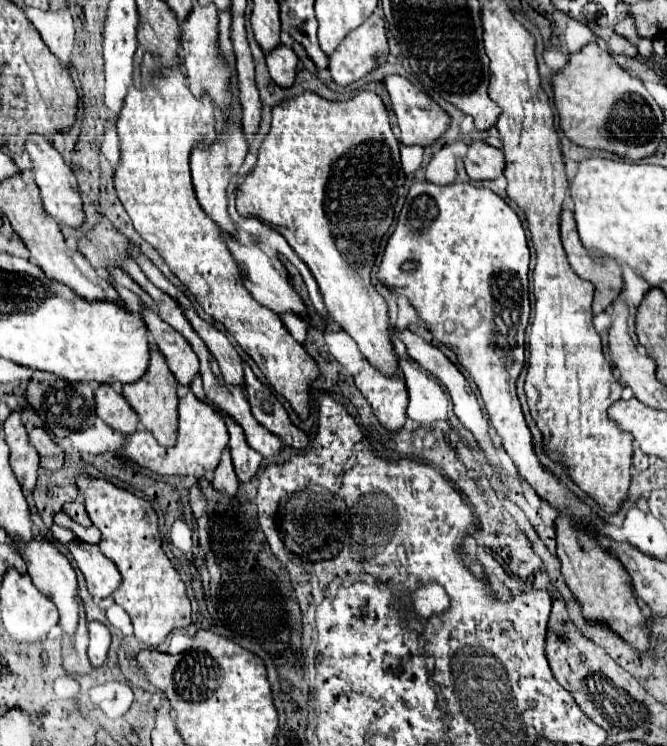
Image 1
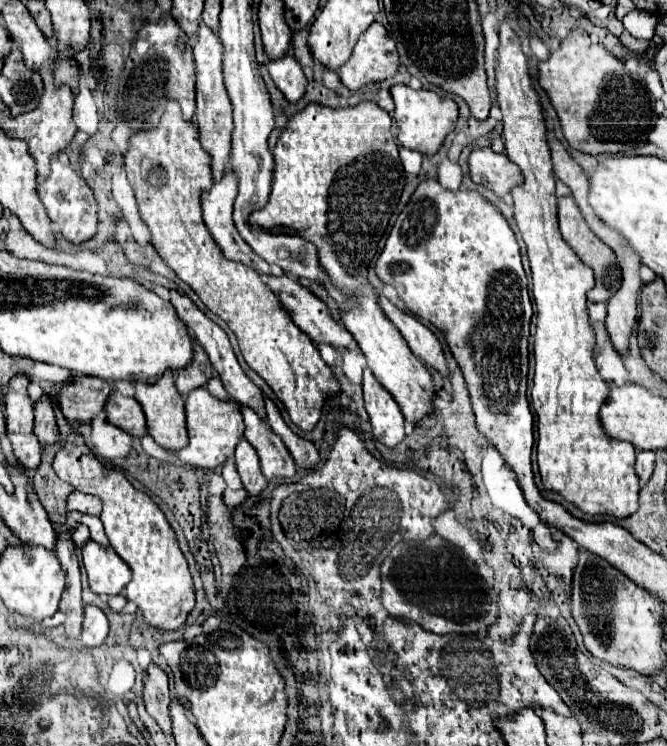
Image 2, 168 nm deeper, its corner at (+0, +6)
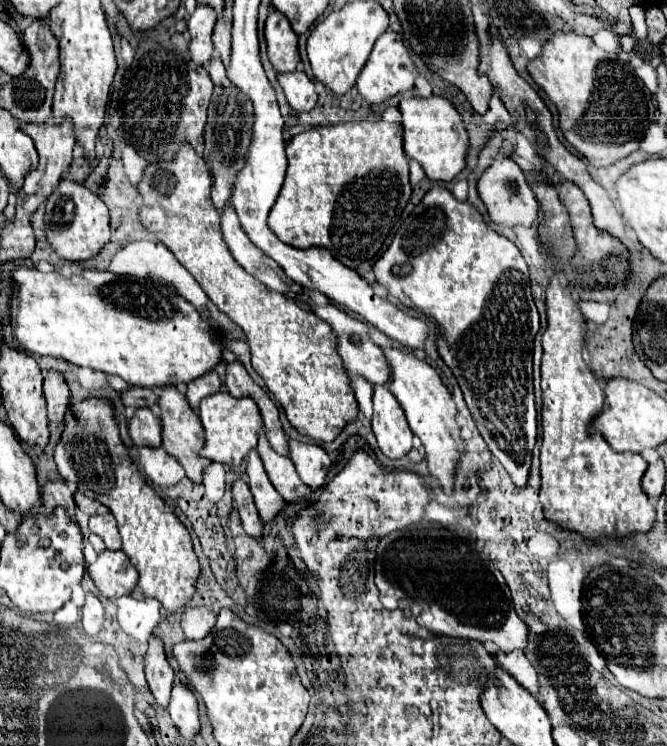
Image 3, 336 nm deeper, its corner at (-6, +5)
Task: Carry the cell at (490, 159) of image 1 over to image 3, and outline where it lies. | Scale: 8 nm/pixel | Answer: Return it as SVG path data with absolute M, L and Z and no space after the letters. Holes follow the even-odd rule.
M509 157L495 159L483 171L483 175L481 175L479 183L477 183L477 191L479 191L481 199L483 199L483 203L487 205L487 211L491 215L491 219L497 221L497 223L503 223L503 225L509 225L509 227L515 227L515 225L523 223L523 225L529 225L531 227L539 219L539 203L535 199L531 187L527 185L525 173Z

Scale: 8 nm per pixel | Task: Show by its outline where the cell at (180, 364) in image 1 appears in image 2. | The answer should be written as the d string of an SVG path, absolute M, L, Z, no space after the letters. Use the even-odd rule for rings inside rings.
M195 342L195 358L193 358L193 362L187 368L183 368L183 370L179 370L175 374L177 390L185 398L191 390L205 386L211 376L213 376L213 368L209 364L209 358L207 358L203 346L199 346Z

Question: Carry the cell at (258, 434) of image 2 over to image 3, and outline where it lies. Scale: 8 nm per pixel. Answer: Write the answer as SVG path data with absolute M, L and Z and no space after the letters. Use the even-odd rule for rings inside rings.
M261 433L259 435L259 445L257 453L265 465L265 471L269 475L269 481L273 487L281 493L285 501L299 501L299 499L309 499L311 489L299 481L299 475L295 473L295 465L287 455L279 455L271 449L267 437Z

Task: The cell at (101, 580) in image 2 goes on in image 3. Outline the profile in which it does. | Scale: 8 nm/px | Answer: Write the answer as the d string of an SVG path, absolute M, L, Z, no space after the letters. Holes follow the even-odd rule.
M105 549L99 553L97 561L87 567L99 593L107 599L129 595L137 585L137 569L131 565L123 551Z

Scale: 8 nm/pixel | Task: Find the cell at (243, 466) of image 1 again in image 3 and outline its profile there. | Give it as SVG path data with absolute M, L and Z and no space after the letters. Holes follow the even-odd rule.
M255 449L247 457L247 481L249 481L249 489L255 497L255 505L257 505L261 519L271 521L283 509L285 501L283 501L283 497L279 497L279 493L275 493Z

